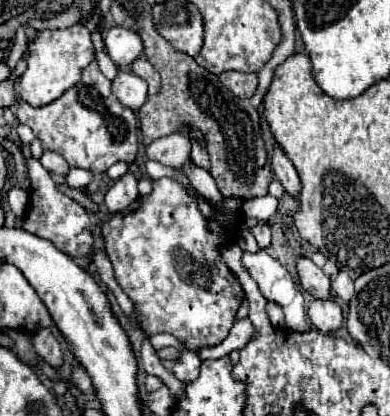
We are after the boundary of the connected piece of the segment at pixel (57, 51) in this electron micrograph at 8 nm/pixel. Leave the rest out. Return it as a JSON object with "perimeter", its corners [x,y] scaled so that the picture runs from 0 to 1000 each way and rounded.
{"perimeter":[[[195,55],[169,70],[92,75],[92,89],[67,108],[62,142],[72,161],[46,195],[46,228],[82,257],[123,252],[138,238],[149,238],[164,219],[190,209],[205,195],[210,166],[241,142],[241,108],[231,94],[231,75],[210,55]]]}

